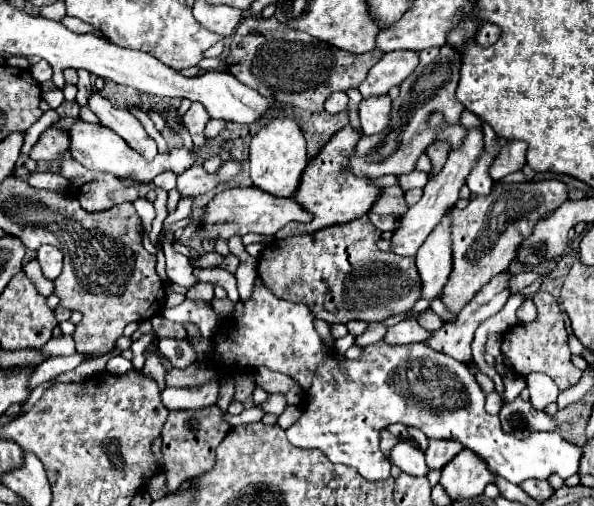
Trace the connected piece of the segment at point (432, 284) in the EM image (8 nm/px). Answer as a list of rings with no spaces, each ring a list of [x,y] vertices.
[[[445,219],[435,227],[435,231],[425,239],[421,249],[417,251],[415,265],[421,277],[421,299],[427,299],[431,309],[445,322],[453,322],[455,315],[451,315],[441,300],[437,299],[439,291],[443,289],[449,273],[451,273],[451,235],[449,235],[451,219]]]

